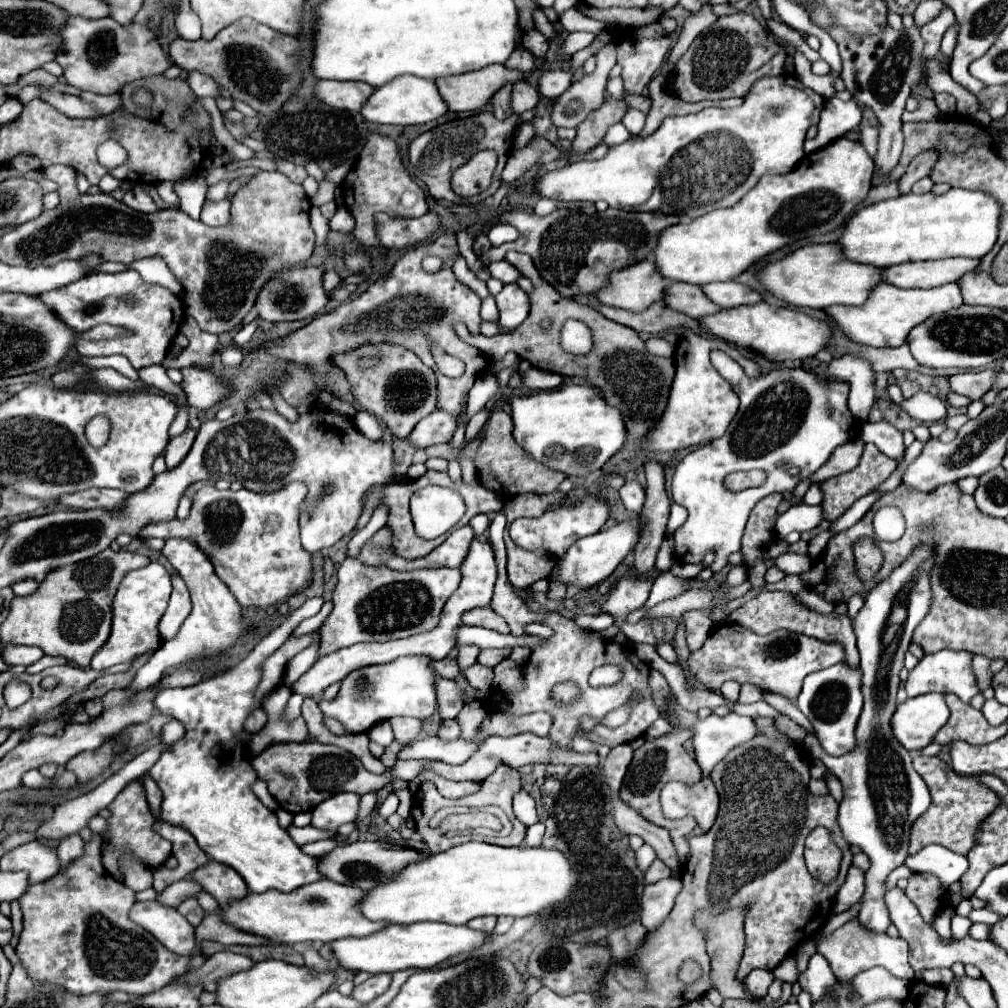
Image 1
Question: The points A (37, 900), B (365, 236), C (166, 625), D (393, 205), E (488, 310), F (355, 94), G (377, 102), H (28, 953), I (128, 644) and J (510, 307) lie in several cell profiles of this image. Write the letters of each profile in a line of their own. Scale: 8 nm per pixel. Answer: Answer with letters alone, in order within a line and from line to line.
A H
B D
C
E
F
G
I
J

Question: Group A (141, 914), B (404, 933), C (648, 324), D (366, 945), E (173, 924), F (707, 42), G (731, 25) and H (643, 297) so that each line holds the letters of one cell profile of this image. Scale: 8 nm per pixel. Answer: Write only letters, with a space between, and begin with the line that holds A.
A E
B D
C
F G
H

